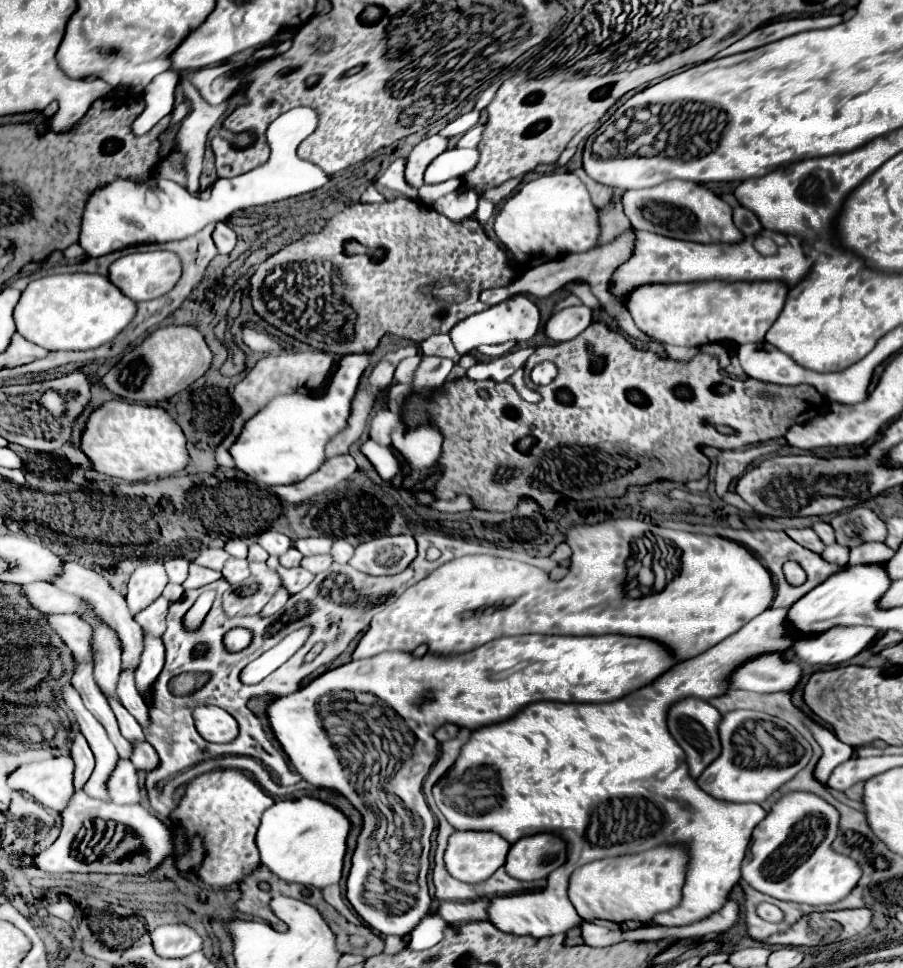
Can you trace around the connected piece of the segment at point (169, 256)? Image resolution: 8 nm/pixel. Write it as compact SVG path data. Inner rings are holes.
M136 252L136 254L128 254L118 258L112 266L110 266L110 276L108 276L128 298L142 302L142 300L154 300L160 298L164 294L168 294L176 284L178 278L182 278L182 260L178 258L178 254L172 252Z

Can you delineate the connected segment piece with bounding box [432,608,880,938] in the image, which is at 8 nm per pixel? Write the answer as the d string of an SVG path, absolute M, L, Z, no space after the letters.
M786 608L764 610L720 644L712 646L696 658L676 664L650 686L636 690L620 700L600 704L534 702L522 708L510 720L482 726L472 732L454 766L432 788L436 806L446 816L446 820L456 830L498 832L510 844L528 834L557 832L568 842L570 848L568 862L548 876L548 886L544 890L492 898L488 914L494 926L498 926L502 932L532 938L546 938L568 932L570 928L582 924L574 906L568 902L568 880L576 868L600 858L640 854L662 844L686 846L688 866L686 882L682 888L682 902L668 912L656 914L652 918L654 924L688 926L712 916L728 902L732 888L740 882L740 862L746 854L750 834L754 826L766 816L766 812L758 804L728 804L706 794L702 788L698 792L696 782L688 774L684 750L674 742L666 718L670 704L676 704L678 700L694 696L708 702L710 698L724 694L728 674L746 658L752 658L756 654L774 650L784 652L792 648L796 656L810 666L838 666L858 656L880 634L880 630L874 630L874 626L834 626L822 634L794 638L790 636L790 630L786 630L786 612Z

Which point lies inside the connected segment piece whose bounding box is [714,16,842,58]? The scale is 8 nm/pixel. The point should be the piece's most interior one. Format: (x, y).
(777, 30)

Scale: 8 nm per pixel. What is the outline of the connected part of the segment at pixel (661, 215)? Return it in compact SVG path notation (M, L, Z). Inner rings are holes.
M666 180L652 188L628 190L624 194L624 210L630 224L638 230L656 232L668 238L690 240L700 244L738 244L744 234L732 222L732 208L720 200L712 190L686 180Z

